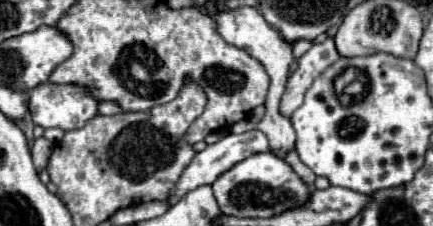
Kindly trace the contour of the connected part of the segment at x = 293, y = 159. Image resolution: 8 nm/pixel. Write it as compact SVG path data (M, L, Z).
M296 149L286 153L286 161L292 165L292 169L296 169L296 173L300 173L300 177L304 177L304 181L308 181L308 185L314 185L314 173L312 173L312 169L308 169L308 165L304 165L300 161Z

